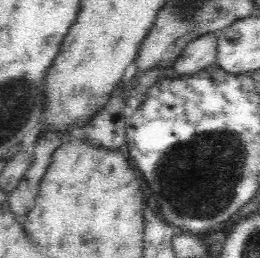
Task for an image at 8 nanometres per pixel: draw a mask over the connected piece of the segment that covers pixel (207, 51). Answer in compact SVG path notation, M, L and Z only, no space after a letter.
M207 33L189 41L172 67L179 76L195 73L217 59L218 33Z

